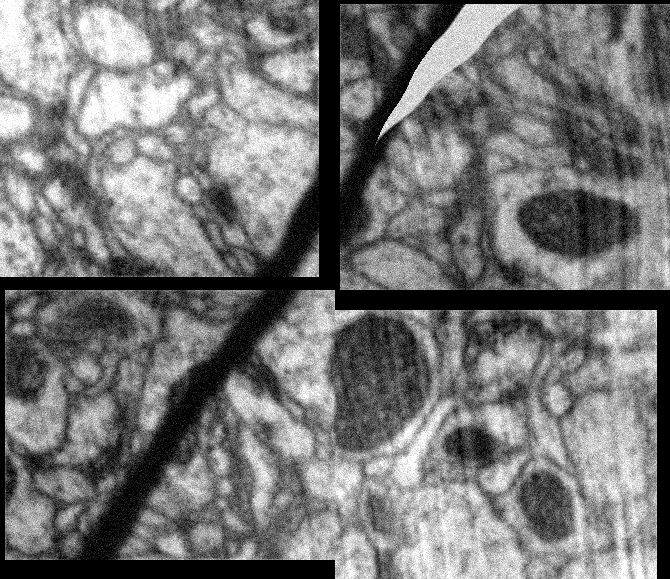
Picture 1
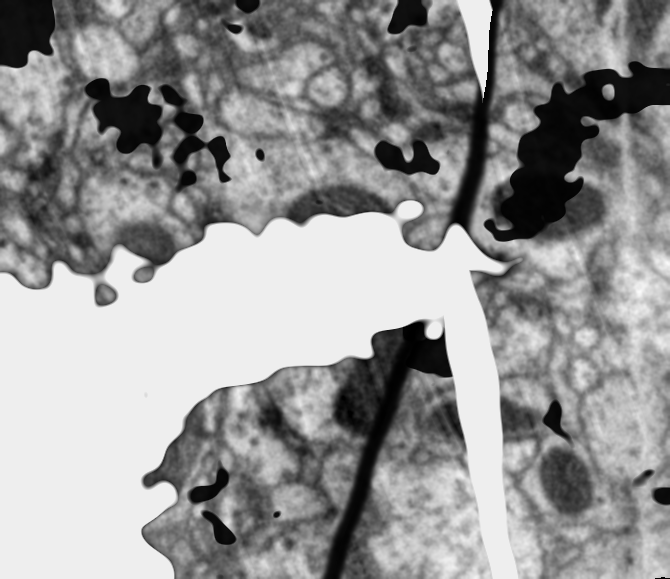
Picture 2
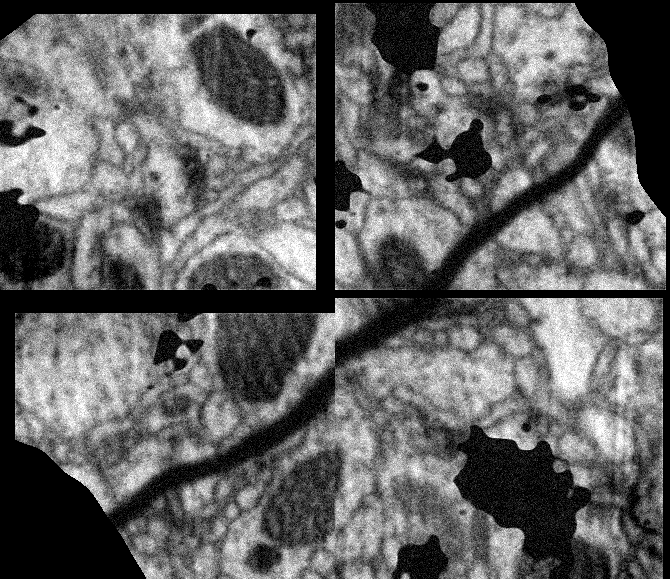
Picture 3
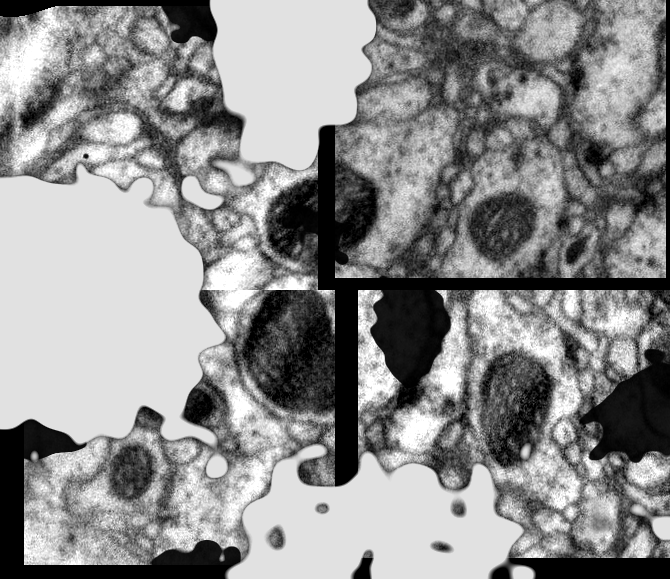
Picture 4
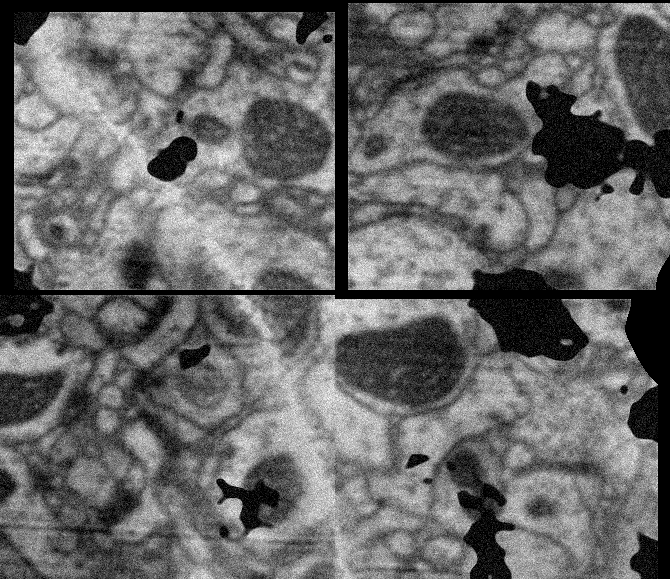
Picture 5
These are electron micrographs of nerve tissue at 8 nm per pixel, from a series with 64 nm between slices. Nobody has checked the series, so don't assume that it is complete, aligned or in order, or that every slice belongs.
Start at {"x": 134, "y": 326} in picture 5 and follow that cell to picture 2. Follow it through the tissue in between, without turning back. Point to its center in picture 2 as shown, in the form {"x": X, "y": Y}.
{"x": 327, "y": 90}

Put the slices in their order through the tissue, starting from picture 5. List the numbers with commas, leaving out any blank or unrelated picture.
5, 4, 2, 1, 3

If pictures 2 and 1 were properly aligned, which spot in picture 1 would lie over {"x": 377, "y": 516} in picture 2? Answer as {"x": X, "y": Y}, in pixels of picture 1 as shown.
{"x": 405, "y": 541}

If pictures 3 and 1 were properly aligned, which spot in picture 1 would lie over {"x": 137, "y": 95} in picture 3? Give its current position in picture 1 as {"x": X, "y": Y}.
{"x": 601, "y": 328}

